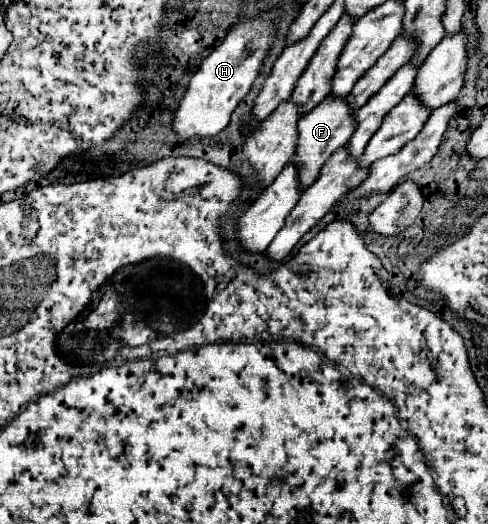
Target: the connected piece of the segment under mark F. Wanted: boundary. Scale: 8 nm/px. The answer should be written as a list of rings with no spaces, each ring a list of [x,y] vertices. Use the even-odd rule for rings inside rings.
[[[325,99],[323,105],[319,105],[319,109],[313,109],[311,113],[307,113],[307,117],[299,119],[299,137],[297,137],[297,145],[295,145],[295,157],[291,163],[295,163],[297,169],[297,181],[301,191],[305,191],[309,185],[315,183],[315,179],[321,173],[323,163],[339,149],[343,147],[351,133],[355,129],[355,121],[353,121],[353,111],[347,109],[347,101],[345,99]]]

